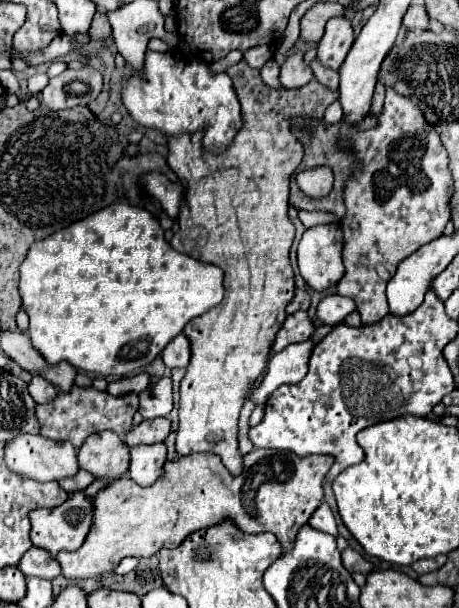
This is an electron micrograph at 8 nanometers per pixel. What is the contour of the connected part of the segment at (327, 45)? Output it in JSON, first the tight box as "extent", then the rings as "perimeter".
{"extent":[317,17,353,69],"perimeter":[[[347,17],[329,19],[325,35],[317,45],[317,59],[329,69],[339,69],[347,57],[347,51],[351,49],[353,39],[353,27]]]}

